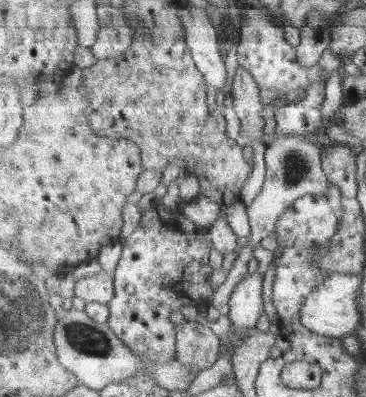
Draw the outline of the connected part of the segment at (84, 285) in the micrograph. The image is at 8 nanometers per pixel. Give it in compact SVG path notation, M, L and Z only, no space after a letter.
M101 269L94 275L77 279L73 286L73 296L82 299L86 305L105 305L115 297L113 273Z

